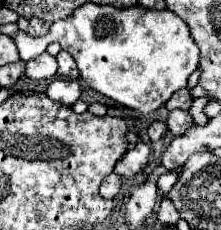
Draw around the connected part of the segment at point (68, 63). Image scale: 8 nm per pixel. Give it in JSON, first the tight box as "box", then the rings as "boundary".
{"box":[56,51,78,79],"boundary":[[[60,51],[56,55],[56,59],[58,59],[58,75],[62,79],[78,79],[78,69],[76,69],[76,63],[72,61],[70,53]]]}

